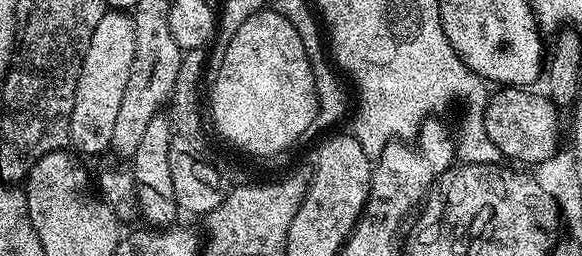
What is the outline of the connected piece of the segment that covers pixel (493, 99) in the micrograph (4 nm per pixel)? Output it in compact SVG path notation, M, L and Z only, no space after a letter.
M502 87L494 91L485 102L483 126L487 130L487 138L499 146L502 157L506 161L518 160L521 164L536 166L551 159L557 151L561 140L561 116L557 113L558 105L548 95L541 96L537 90L528 87Z

